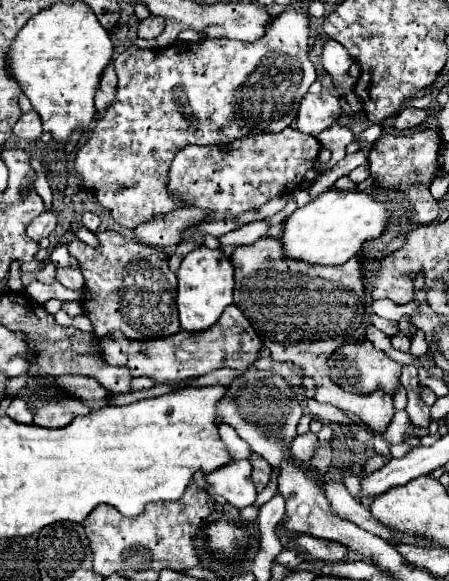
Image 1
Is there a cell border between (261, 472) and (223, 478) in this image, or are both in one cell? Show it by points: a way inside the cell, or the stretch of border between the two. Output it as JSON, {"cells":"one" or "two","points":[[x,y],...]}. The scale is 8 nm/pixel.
{"cells":"two","points":[[249,460],[251,463],[251,478],[254,482],[255,488],[257,489],[257,492],[259,492]]}

